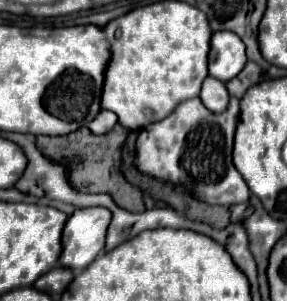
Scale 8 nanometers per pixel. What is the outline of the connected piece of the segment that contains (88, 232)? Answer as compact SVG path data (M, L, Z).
M106 208L76 210L62 230L60 266L84 270L104 248L110 218L112 214Z

